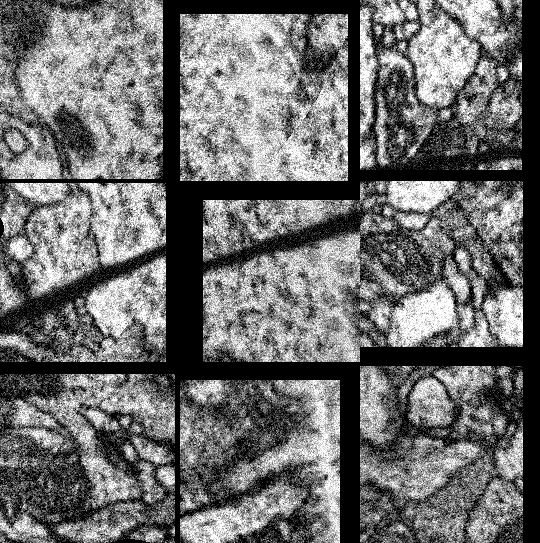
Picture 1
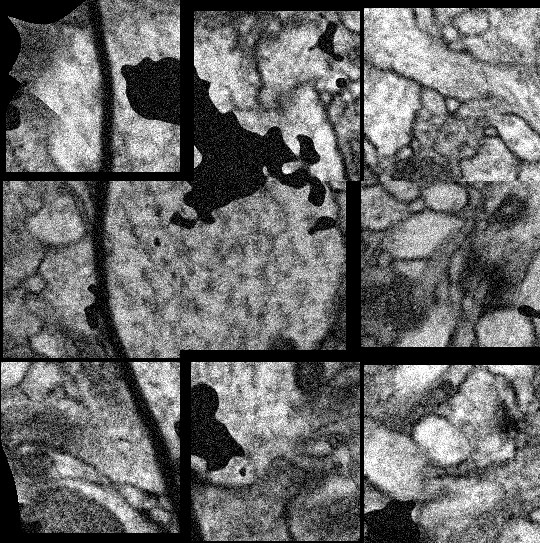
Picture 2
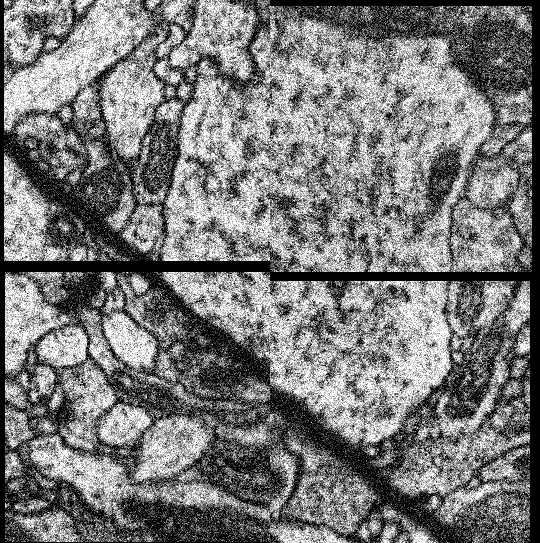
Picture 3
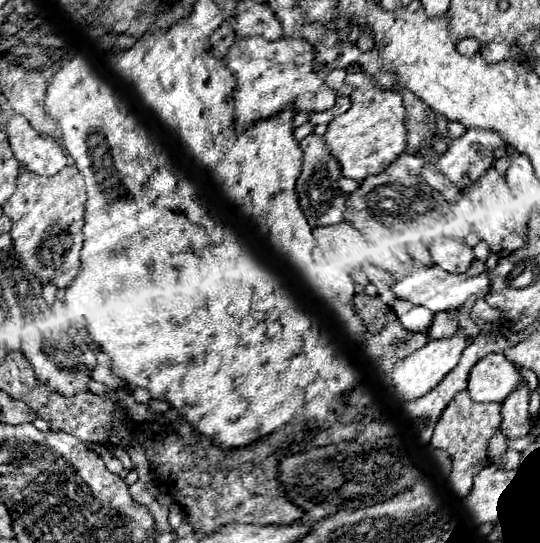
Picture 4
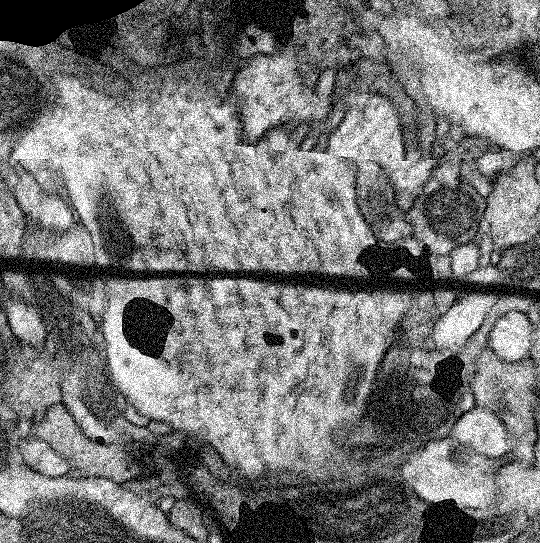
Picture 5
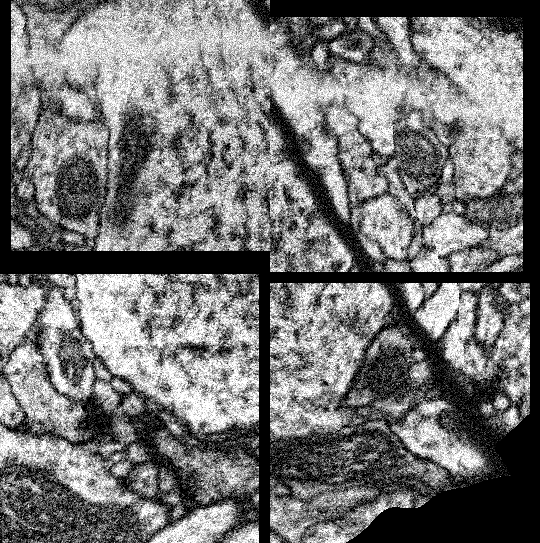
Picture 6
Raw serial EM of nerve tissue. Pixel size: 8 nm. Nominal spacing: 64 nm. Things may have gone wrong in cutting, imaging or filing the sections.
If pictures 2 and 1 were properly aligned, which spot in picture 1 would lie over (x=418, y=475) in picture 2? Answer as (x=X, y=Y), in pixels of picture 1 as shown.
(x=409, y=433)

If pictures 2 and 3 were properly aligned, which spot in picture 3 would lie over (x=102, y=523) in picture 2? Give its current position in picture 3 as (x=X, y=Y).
(x=465, y=529)

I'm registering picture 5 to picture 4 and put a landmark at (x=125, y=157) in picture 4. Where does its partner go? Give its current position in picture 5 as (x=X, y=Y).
(x=129, y=206)

